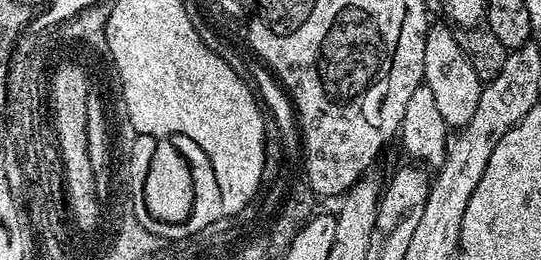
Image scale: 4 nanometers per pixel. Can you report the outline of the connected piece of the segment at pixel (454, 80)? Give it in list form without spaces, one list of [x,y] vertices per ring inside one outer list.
[[[429,25],[425,34],[426,60],[423,85],[434,92],[434,101],[438,104],[438,112],[442,112],[444,123],[449,128],[459,128],[467,124],[470,116],[474,116],[474,108],[478,108],[482,83],[478,80],[478,72],[474,72],[474,67],[470,60],[466,60],[458,44],[457,31],[451,25],[443,25]]]

